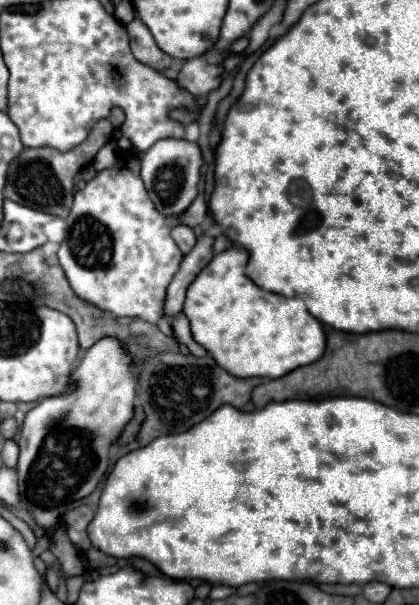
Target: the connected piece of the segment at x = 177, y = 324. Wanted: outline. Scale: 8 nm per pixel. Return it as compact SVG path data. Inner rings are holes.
M178 313L178 315L172 319L172 329L174 329L174 337L176 337L176 341L178 341L178 343L182 343L182 345L186 345L186 347L190 349L190 353L192 353L192 355L202 357L202 355L206 353L206 351L204 351L204 347L202 347L202 345L198 345L198 343L194 341L194 337L192 337L192 333L190 333L188 319L186 319L186 315L184 315L184 313Z

